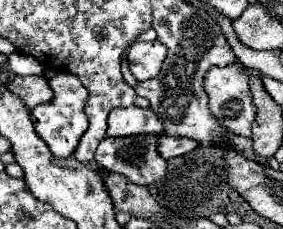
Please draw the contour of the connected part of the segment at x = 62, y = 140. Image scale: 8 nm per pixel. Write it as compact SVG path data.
M59 72L55 78L49 80L49 84L53 90L53 100L33 108L31 120L35 124L35 132L49 146L53 156L73 156L75 144L79 144L79 136L83 136L83 132L87 130L87 116L83 112L87 90L79 82L79 78L71 76L69 72Z

